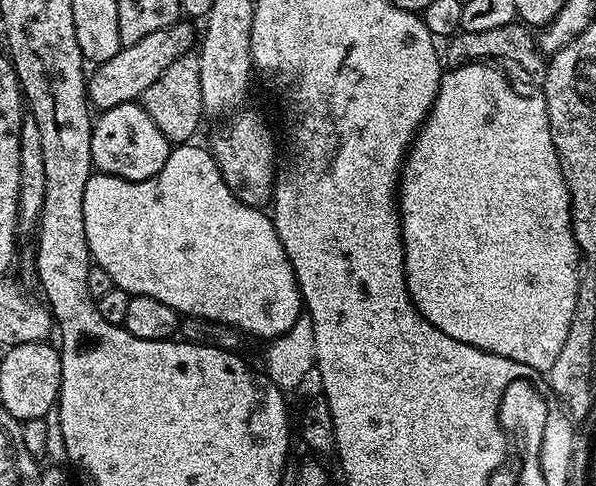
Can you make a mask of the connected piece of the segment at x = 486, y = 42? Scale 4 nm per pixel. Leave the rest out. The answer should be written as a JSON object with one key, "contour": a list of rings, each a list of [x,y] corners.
{"contour":[[[516,20],[512,24],[504,24],[504,28],[492,28],[489,32],[468,32],[467,30],[462,30],[454,34],[449,39],[448,44],[450,44],[450,47],[444,50],[444,58],[451,67],[466,66],[470,62],[481,62],[496,66],[504,77],[510,81],[510,87],[516,92],[520,92],[520,96],[537,98],[541,95],[542,85],[546,79],[547,59],[542,51],[538,49],[538,44],[531,27],[523,24],[521,21]]]}

